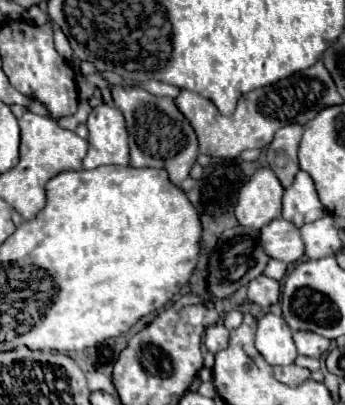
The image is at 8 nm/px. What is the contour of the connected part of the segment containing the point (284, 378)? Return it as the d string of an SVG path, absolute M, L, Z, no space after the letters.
M296 364L276 366L276 368L274 368L274 378L276 378L276 380L280 380L282 384L298 386L298 384L302 384L304 380L308 380L308 378L310 378L310 370L300 368L300 366L296 366Z

